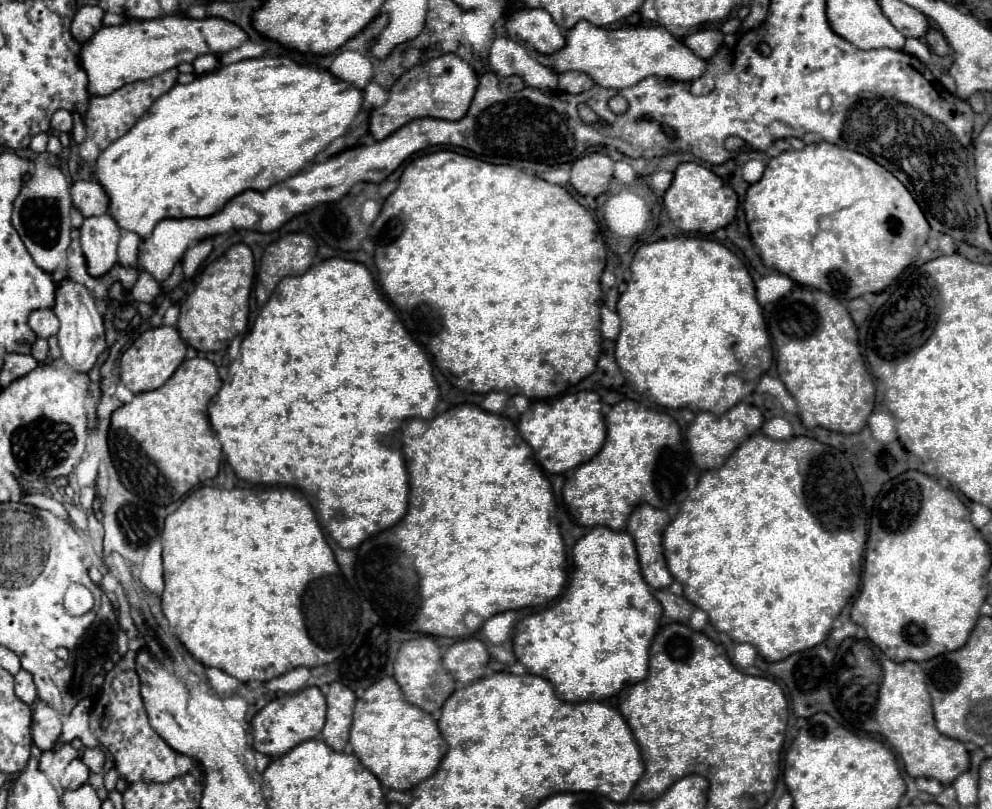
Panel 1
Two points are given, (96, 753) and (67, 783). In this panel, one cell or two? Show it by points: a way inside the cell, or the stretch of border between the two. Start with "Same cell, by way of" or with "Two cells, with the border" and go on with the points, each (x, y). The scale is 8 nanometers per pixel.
Two cells, with the border (80, 757), (82, 759), (82, 762), (84, 762), (84, 764), (88, 766), (89, 771), (91, 773)

